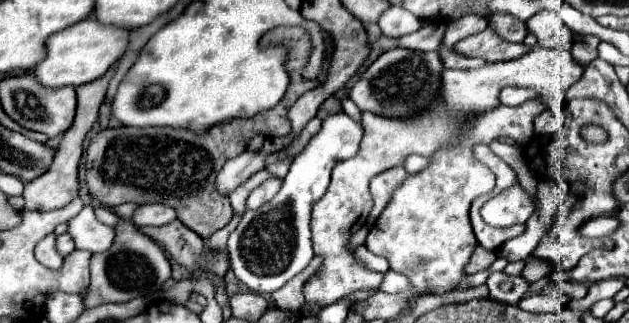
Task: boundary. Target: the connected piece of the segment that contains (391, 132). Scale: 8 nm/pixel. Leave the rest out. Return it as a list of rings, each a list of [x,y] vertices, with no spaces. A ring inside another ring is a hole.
[[[534,49],[518,59],[502,61],[502,63],[486,63],[480,69],[444,69],[442,81],[436,99],[418,115],[408,119],[396,117],[380,117],[370,111],[362,113],[364,137],[360,149],[354,157],[344,159],[334,165],[332,181],[326,195],[314,205],[312,211],[312,243],[314,255],[322,257],[322,265],[304,285],[304,297],[310,303],[328,305],[342,297],[352,295],[354,291],[378,291],[384,273],[374,273],[364,269],[354,259],[354,253],[346,249],[348,237],[364,227],[370,211],[372,211],[372,195],[370,195],[370,179],[378,173],[402,167],[406,157],[412,153],[432,155],[438,149],[458,145],[470,131],[474,115],[492,111],[498,107],[498,93],[506,85],[528,87],[528,89],[568,89],[582,75],[582,65],[578,65],[570,51],[564,49]]]

